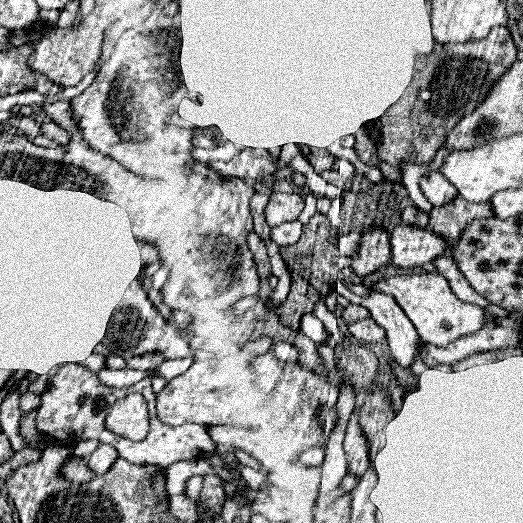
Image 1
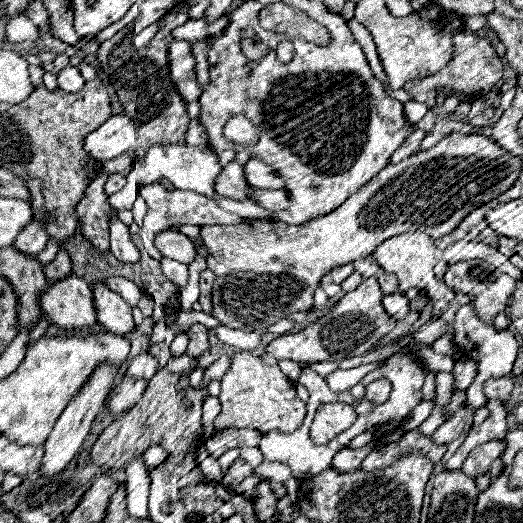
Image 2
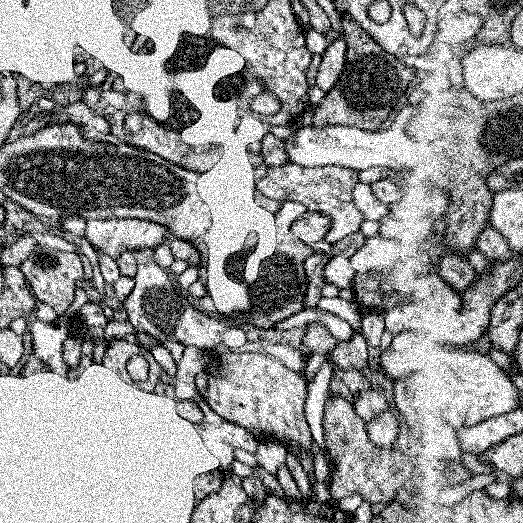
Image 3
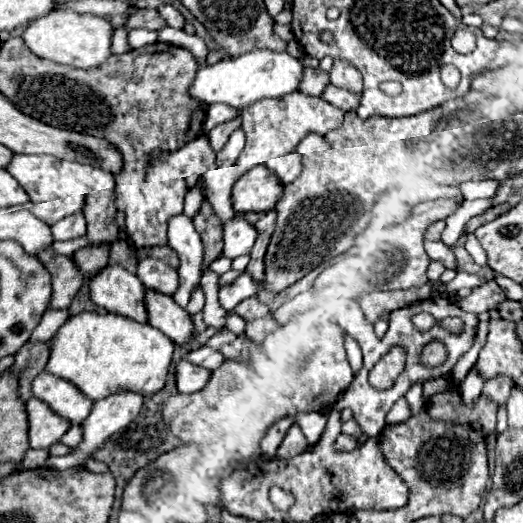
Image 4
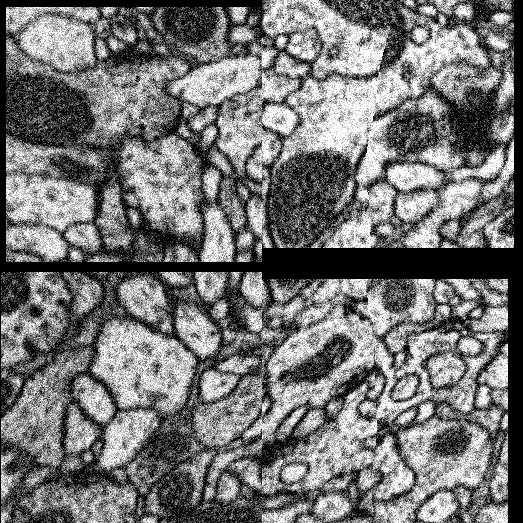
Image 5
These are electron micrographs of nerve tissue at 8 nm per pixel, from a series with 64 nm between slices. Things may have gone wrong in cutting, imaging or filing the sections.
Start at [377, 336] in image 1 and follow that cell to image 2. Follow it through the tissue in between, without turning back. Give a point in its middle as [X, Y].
[123, 397]

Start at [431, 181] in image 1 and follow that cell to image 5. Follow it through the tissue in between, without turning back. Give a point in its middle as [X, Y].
[85, 238]

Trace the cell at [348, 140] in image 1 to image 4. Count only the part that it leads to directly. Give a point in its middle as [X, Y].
[217, 136]

